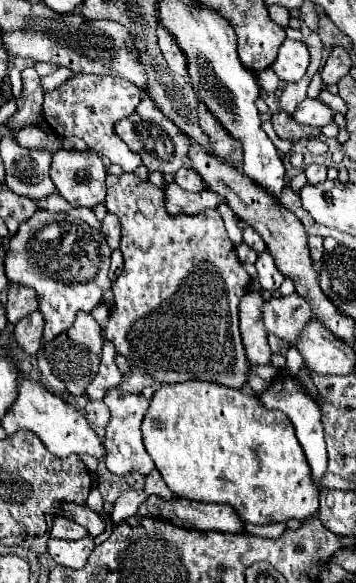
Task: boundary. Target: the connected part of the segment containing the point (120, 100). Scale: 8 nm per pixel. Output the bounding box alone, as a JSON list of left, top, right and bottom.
[44,74,142,172]

